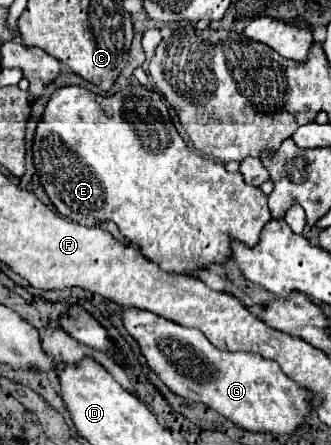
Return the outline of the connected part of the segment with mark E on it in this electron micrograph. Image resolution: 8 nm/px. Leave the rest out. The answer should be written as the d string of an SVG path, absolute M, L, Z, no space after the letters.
M64 85L60 89L56 89L46 103L42 119L36 125L34 141L32 141L32 155L34 155L34 167L38 171L40 183L42 183L46 195L50 197L50 201L54 203L56 211L60 215L64 215L72 221L86 221L90 217L100 219L100 221L104 221L104 219L114 221L120 227L120 233L124 237L128 237L132 243L136 243L140 247L140 251L148 259L156 261L164 271L178 271L178 273L188 273L190 275L192 271L204 269L210 263L222 263L230 257L230 251L228 251L230 249L230 237L252 247L252 245L258 243L258 235L260 235L262 227L272 219L272 213L268 211L268 195L264 195L258 187L252 187L250 183L244 183L244 175L240 175L240 171L230 173L230 171L226 171L226 167L222 163L200 157L198 153L192 153L186 147L180 133L176 131L176 127L170 119L170 113L168 113L168 105L164 103L162 95L158 95L158 93L154 93L154 91L150 91L142 85L132 85L130 95L124 95L120 91L116 91L112 95L98 95L98 93L92 93L92 91L82 89L82 87L74 87L74 85Z

